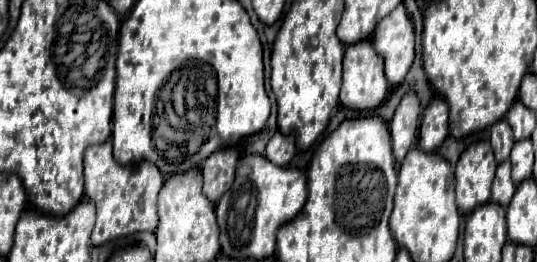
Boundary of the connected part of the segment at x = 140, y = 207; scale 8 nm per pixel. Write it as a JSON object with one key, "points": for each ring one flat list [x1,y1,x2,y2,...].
{"points":[[106,140,104,144,90,146,84,152,84,190,90,200,96,202,96,226,92,230,92,244,100,246,108,240,128,236,134,232,156,230,158,214,156,214,156,198,158,190,164,184,164,174,156,168,156,164,150,164,148,160,142,160,140,164,118,164,112,156,112,142]]}

